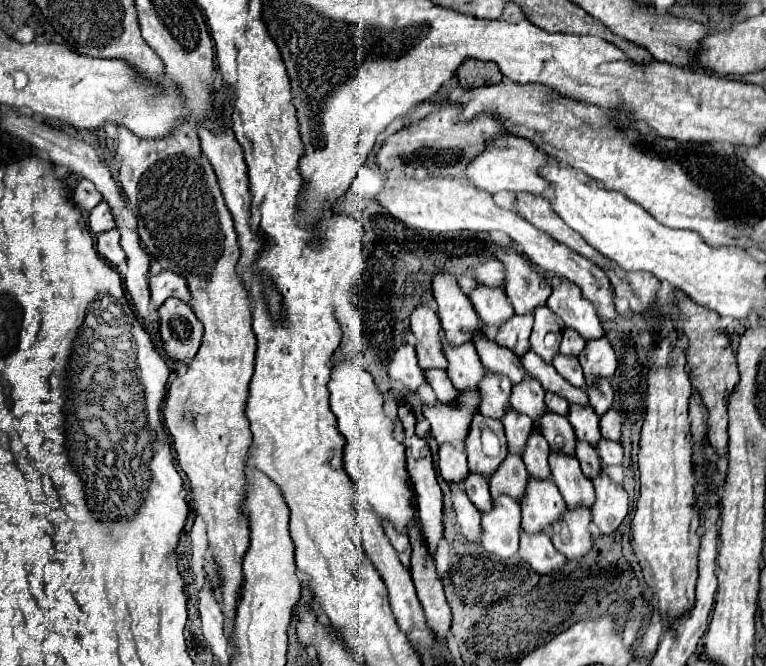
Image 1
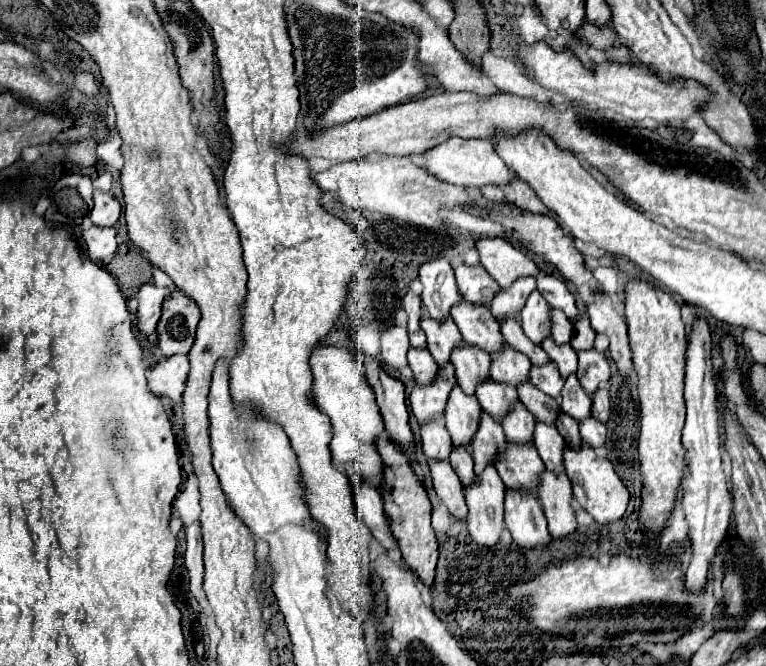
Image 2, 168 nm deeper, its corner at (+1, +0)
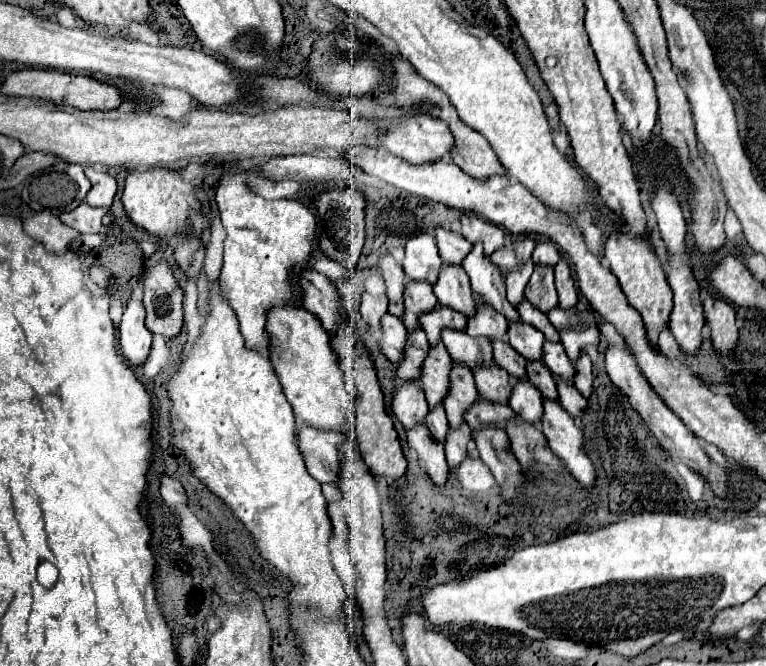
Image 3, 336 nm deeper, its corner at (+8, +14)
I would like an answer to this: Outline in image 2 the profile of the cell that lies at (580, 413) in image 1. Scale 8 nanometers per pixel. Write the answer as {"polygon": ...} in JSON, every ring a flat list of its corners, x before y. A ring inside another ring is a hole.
{"polygon":[[574,374,566,378,566,384,560,394,560,408,564,414,572,416,576,422,590,418,590,414,592,414,592,398,588,398,588,394,584,394,584,390]]}

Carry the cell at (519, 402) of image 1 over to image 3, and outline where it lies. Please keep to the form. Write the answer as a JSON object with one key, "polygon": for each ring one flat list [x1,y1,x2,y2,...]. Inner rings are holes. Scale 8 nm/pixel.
{"polygon":[[475,300,475,314,467,318,465,332,469,336,485,336,487,340,509,340,507,336,509,322,505,316,501,316,497,310,493,310,489,304]]}

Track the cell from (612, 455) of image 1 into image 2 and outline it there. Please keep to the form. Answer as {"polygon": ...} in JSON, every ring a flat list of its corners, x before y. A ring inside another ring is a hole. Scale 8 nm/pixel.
{"polygon":[[588,418,588,420,580,422,580,436,582,436,582,440,584,440,588,446,592,446,592,448,604,446,604,444,606,444,606,438,608,438,606,426,600,424,600,422,596,422,594,418]]}

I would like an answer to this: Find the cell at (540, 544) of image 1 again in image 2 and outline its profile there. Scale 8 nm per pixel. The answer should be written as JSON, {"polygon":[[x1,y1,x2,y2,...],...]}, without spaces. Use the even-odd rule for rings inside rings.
{"polygon":[[506,490,504,522,512,534,512,540,520,548,536,550,546,548,552,542,544,512,534,494,532,498,524,498,524,494,512,494,510,490]]}

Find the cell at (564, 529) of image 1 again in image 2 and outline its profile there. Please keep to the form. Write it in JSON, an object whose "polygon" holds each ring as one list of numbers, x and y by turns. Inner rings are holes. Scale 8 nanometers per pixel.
{"polygon":[[544,472,544,482,540,482,538,496,544,504,544,514,548,520,548,532,552,538,566,538,576,532,576,512,572,508,572,486,566,474]]}

